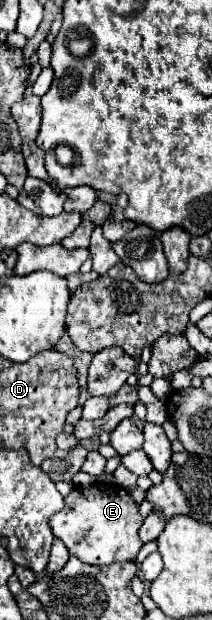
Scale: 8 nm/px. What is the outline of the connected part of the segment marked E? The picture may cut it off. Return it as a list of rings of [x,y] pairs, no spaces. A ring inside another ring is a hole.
[[[96,483],[90,487],[74,487],[70,495],[64,497],[66,505],[62,511],[50,517],[50,527],[56,539],[60,539],[70,555],[78,557],[88,565],[110,565],[116,561],[134,561],[142,543],[138,529],[142,527],[142,517],[138,505],[130,493],[118,485]]]

